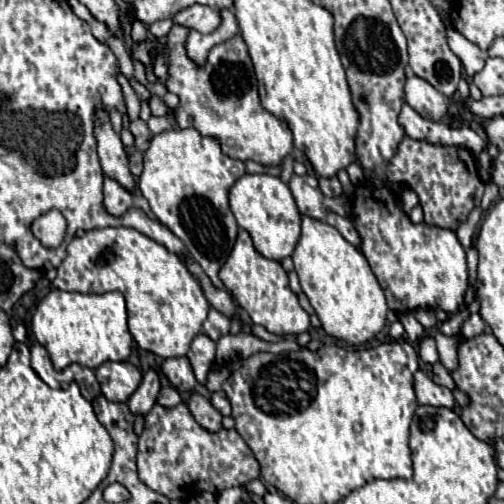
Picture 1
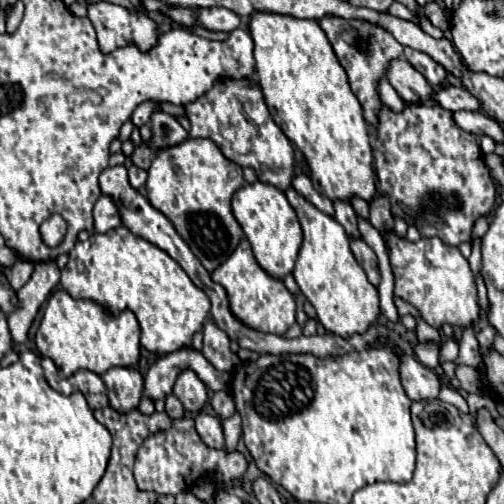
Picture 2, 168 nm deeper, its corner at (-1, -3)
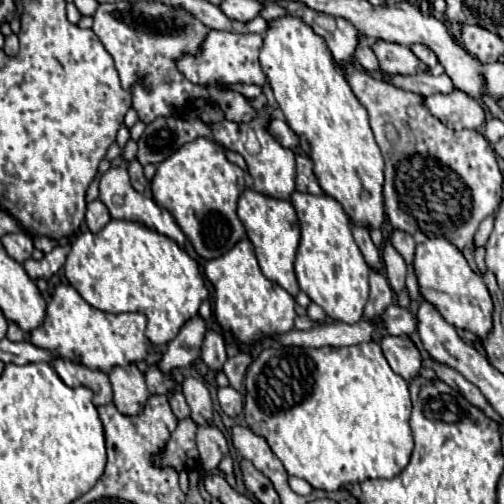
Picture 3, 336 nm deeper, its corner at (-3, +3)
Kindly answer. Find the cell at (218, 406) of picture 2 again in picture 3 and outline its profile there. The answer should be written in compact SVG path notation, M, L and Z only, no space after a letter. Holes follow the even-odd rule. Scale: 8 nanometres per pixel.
M232 386L218 388L218 400L222 412L226 412L228 416L238 416L242 412L242 396Z

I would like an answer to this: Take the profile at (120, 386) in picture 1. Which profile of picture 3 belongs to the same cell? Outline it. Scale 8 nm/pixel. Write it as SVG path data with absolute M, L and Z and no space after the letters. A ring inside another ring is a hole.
M136 364L114 366L110 370L110 384L114 390L114 406L128 416L136 416L142 412L148 390L144 382L144 374L138 370Z

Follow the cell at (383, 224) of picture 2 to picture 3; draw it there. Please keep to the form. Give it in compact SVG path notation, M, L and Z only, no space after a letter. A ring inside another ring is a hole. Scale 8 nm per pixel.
M386 242L382 248L382 262L384 262L384 270L386 270L392 290L396 294L400 294L404 290L404 280L406 280L408 268L406 268L406 262L400 256L400 252L390 242Z

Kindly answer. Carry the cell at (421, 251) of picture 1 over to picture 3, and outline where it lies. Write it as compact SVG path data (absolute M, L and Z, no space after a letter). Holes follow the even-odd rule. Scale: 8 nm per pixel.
M428 238L426 242L416 246L414 254L414 274L418 278L420 294L426 302L430 302L442 318L454 328L472 330L478 338L484 338L492 328L492 298L490 292L470 264L464 254L446 238Z

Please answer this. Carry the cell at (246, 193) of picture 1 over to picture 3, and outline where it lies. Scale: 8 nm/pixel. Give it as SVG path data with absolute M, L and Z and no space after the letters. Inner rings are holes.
M246 188L238 200L238 216L248 232L248 238L254 244L256 258L260 262L264 276L268 280L280 284L292 296L296 296L300 292L300 288L298 288L298 280L294 274L294 260L296 260L298 242L300 242L300 222L298 222L292 202L278 200L278 198L260 194L252 188Z

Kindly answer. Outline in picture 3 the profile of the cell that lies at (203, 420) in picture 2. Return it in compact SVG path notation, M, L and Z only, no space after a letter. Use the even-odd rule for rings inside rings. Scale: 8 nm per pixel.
M206 424L206 426L198 428L196 444L198 444L200 462L202 462L204 472L216 470L220 460L224 458L224 454L228 454L228 442L226 442L222 430L212 426L212 424Z

